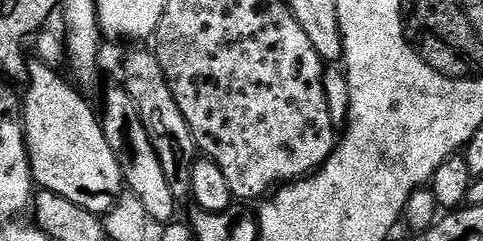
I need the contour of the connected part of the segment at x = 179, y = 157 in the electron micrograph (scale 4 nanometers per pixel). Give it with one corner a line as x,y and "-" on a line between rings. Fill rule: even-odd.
134,46
122,64
124,87
139,111
140,120
151,139
152,149
160,160
161,169
167,179
174,199
182,202
190,196
192,186
192,166
196,159
194,139
188,130
188,122
184,122
184,114
180,114
180,106
176,106
176,98
172,98
172,90
168,86
168,78
164,78
164,70
160,70
160,62
153,51
146,46

